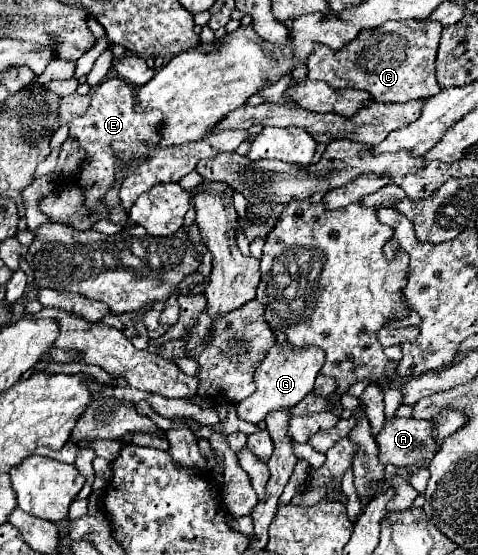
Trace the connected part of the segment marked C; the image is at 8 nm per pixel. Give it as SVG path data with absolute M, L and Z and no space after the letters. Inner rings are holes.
M391 21L375 29L375 33L361 33L347 49L343 49L343 53L331 53L319 45L307 61L307 77L311 81L325 81L333 89L363 89L373 101L381 103L427 99L441 89L435 79L441 29L443 27L435 21Z

